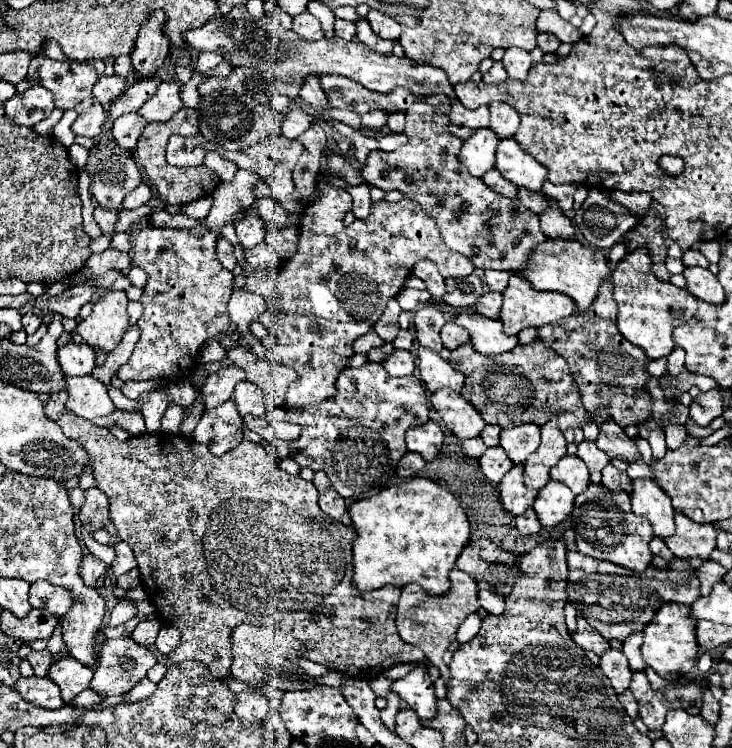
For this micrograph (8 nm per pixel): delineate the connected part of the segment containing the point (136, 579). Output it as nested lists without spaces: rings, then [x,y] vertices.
[[[136,568],[130,570],[130,572],[126,572],[126,574],[122,574],[120,578],[116,578],[116,586],[118,586],[118,588],[124,588],[124,590],[136,588],[138,584],[140,584],[140,574],[138,574]]]

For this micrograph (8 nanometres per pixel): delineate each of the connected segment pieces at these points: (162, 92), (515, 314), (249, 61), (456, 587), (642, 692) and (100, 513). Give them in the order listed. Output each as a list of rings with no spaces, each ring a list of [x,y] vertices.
[[[166,80],[158,86],[156,94],[138,110],[138,114],[148,122],[168,122],[180,108],[184,108],[180,98],[180,84]]]
[[[510,276],[510,284],[504,292],[504,306],[500,312],[500,320],[504,322],[504,332],[510,334],[518,334],[524,328],[538,328],[544,324],[550,324],[554,320],[566,318],[570,314],[574,314],[576,304],[570,296],[562,294],[562,292],[536,292],[526,280],[518,278],[518,276]]]
[[[236,6],[230,14],[214,16],[210,22],[206,22],[202,28],[194,28],[184,32],[184,40],[190,48],[198,52],[222,52],[226,60],[232,62],[232,66],[250,66],[260,68],[268,74],[272,74],[278,80],[278,90],[290,98],[296,98],[292,94],[298,94],[298,84],[302,82],[302,76],[308,74],[340,74],[350,80],[360,82],[370,92],[378,94],[390,94],[394,88],[402,86],[410,94],[430,96],[430,94],[446,94],[450,98],[450,132],[462,140],[466,140],[474,130],[486,128],[490,122],[488,106],[480,106],[476,110],[468,110],[460,104],[455,96],[452,84],[442,68],[428,66],[428,64],[416,64],[410,58],[396,58],[396,56],[384,56],[374,50],[370,50],[366,44],[342,40],[342,38],[322,38],[316,42],[308,42],[302,36],[286,30],[280,26],[278,20],[262,16],[254,18],[248,14],[244,6]]]
[[[454,568],[450,572],[450,582],[452,582],[450,590],[442,596],[430,596],[418,584],[408,584],[402,588],[402,594],[396,606],[396,628],[400,638],[412,646],[418,646],[424,652],[428,664],[436,666],[444,680],[448,680],[448,666],[444,664],[442,654],[448,650],[450,642],[456,638],[456,632],[460,624],[466,620],[466,616],[474,614],[480,608],[476,600],[476,592],[478,592],[476,582],[468,574]]]
[[[634,672],[630,690],[640,704],[640,718],[650,730],[660,730],[666,712],[672,708],[682,708],[688,714],[700,714],[702,692],[704,692],[700,682],[688,682],[672,688],[652,690],[644,672]]]
[[[96,486],[84,490],[84,496],[86,496],[86,502],[80,508],[80,518],[90,522],[92,530],[104,528],[104,522],[110,520],[110,516],[108,516],[108,498]]]

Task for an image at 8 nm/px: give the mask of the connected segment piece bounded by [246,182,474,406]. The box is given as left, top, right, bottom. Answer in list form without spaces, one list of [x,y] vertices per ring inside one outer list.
[[[316,182],[316,186],[320,190],[320,198],[316,198],[314,202],[310,202],[304,208],[304,216],[300,220],[298,252],[290,258],[290,262],[280,272],[266,274],[266,276],[260,276],[260,272],[258,272],[258,274],[252,274],[246,278],[248,292],[256,292],[256,294],[264,294],[264,296],[272,296],[272,292],[280,294],[280,302],[274,308],[270,308],[268,312],[264,312],[258,320],[276,339],[276,344],[271,347],[272,350],[266,358],[278,360],[284,366],[294,368],[296,374],[300,376],[298,382],[292,382],[286,392],[286,402],[298,404],[298,406],[318,404],[334,394],[338,374],[348,366],[348,358],[356,354],[352,344],[360,336],[364,336],[368,330],[374,328],[374,324],[380,318],[380,314],[384,312],[388,300],[396,298],[400,294],[406,278],[410,276],[410,272],[418,260],[422,260],[422,258],[432,260],[444,278],[468,276],[474,272],[474,264],[466,256],[452,252],[444,244],[444,240],[436,228],[436,222],[430,216],[426,216],[426,212],[416,202],[412,202],[408,198],[397,203],[384,202],[384,200],[372,202],[370,216],[364,220],[356,218],[354,224],[346,228],[342,224],[342,218],[344,218],[346,210],[350,210],[350,206],[352,206],[348,192],[342,188],[334,188],[328,182]]]

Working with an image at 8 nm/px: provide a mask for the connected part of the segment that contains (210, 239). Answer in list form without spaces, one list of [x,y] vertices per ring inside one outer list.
[[[238,170],[232,182],[222,182],[212,194],[214,206],[210,214],[198,228],[172,230],[148,224],[138,232],[132,244],[132,266],[148,274],[140,298],[144,306],[138,322],[142,336],[128,362],[116,372],[120,380],[184,380],[198,366],[200,350],[208,338],[236,332],[236,324],[228,316],[234,274],[218,262],[216,242],[222,226],[230,224],[240,210],[248,210],[254,202],[254,182],[258,182],[258,176],[250,170]]]

